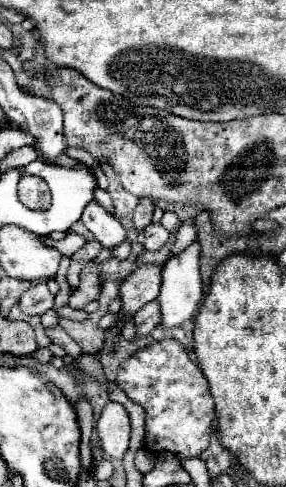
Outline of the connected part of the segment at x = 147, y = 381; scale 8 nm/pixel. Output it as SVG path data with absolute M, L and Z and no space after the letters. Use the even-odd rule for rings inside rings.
M165 338L163 342L155 342L145 350L139 350L127 358L117 372L117 384L121 390L129 396L129 400L145 408L143 448L153 454L175 454L179 462L199 456L207 450L209 434L217 422L207 378L177 340Z

